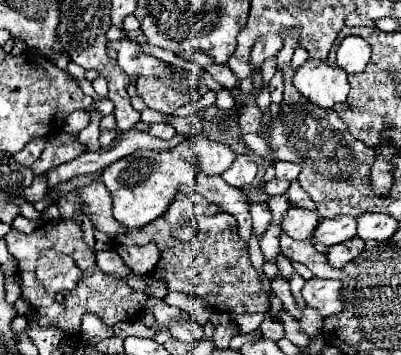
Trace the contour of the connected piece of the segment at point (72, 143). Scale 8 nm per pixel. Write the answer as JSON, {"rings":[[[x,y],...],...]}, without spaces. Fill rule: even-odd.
{"rings":[[[57,134],[57,136],[51,136],[51,140],[47,142],[43,154],[39,156],[39,160],[35,160],[31,164],[31,170],[35,176],[59,166],[59,164],[65,164],[69,160],[75,160],[77,156],[81,156],[85,152],[85,146],[79,144],[79,140],[71,134]]]}

